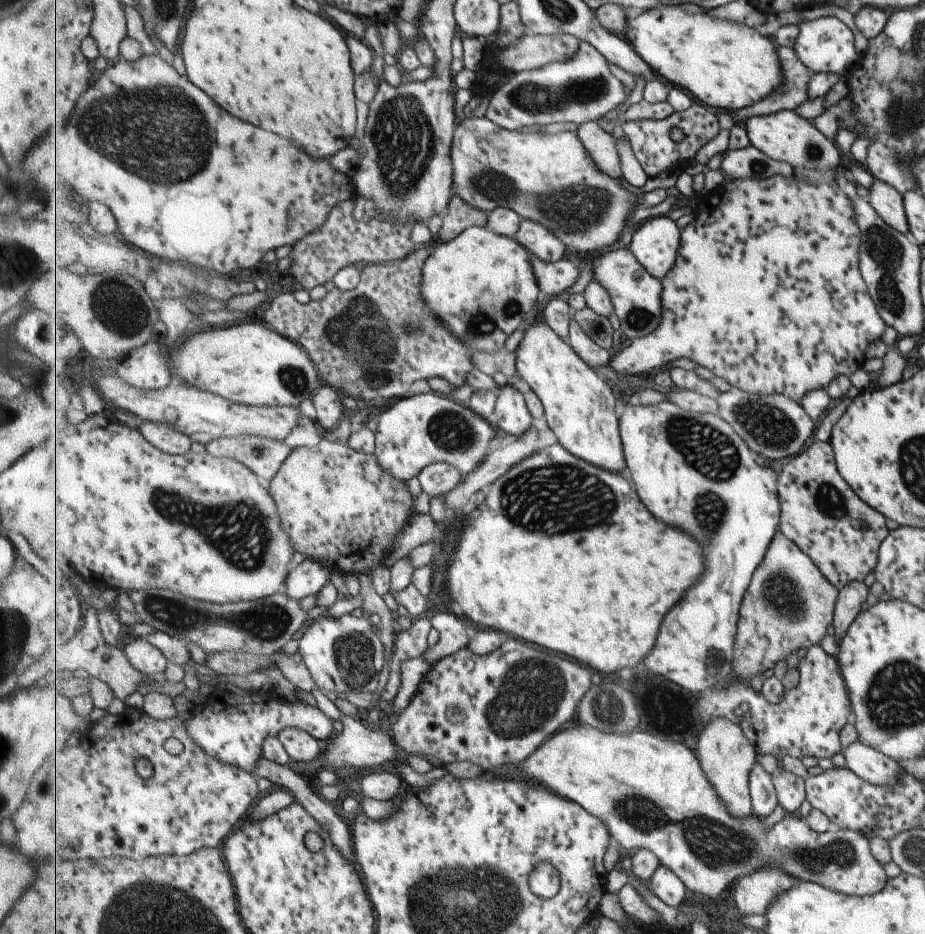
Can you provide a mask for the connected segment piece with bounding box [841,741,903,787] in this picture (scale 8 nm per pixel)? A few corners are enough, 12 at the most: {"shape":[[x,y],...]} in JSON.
{"shape":[[859,741],[841,753],[845,767],[874,785],[892,787],[897,761]]}

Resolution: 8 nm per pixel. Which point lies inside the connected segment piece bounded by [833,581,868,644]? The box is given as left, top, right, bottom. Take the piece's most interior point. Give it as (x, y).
(850, 601)

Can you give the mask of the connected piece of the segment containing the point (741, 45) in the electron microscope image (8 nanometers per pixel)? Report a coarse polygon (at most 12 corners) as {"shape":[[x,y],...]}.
{"shape":[[657,6],[625,36],[655,73],[736,111],[784,83],[753,27]]}

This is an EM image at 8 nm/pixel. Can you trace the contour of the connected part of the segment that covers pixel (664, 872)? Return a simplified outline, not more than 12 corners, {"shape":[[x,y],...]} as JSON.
{"shape":[[665,865],[649,881],[670,907],[687,900],[686,884]]}

